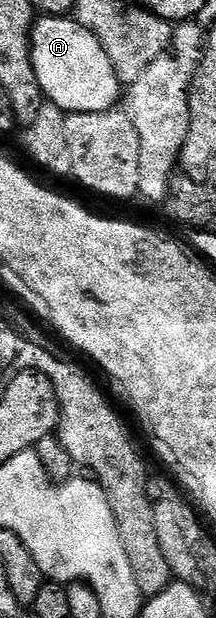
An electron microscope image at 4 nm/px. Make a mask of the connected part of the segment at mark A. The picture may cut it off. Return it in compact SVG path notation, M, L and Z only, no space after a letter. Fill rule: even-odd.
M74 17L36 18L31 28L31 60L44 96L62 111L101 113L120 102L121 84L101 41Z

